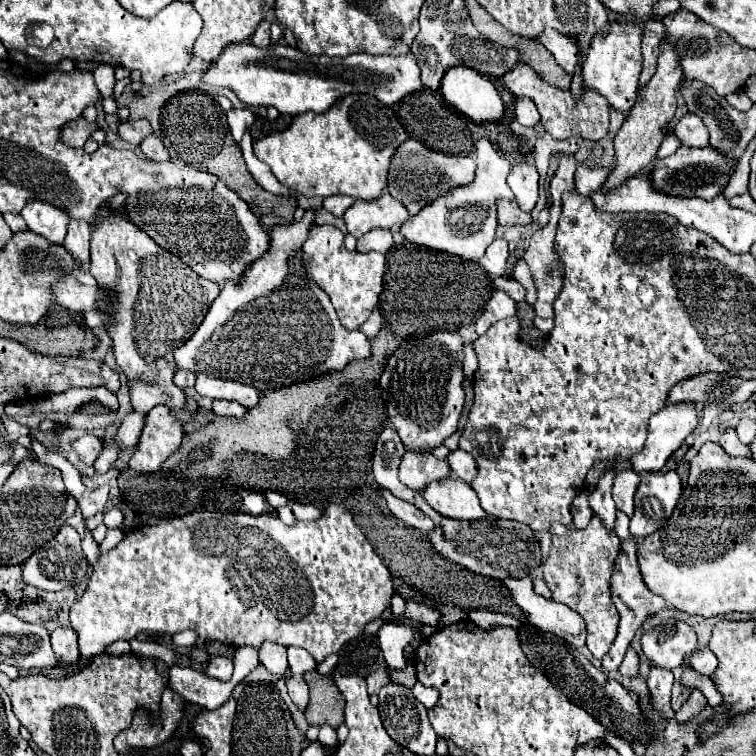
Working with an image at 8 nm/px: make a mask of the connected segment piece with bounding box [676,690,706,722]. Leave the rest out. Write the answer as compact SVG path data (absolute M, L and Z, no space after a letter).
M694 690L694 692L690 694L688 702L676 712L676 718L678 718L680 722L686 722L686 720L694 718L704 706L706 706L706 698L704 698L704 694L702 694L700 690Z

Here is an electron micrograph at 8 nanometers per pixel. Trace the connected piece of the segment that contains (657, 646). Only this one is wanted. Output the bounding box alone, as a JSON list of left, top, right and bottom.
[642,620,697,670]

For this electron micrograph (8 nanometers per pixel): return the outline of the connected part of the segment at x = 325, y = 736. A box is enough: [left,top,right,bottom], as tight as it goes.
[318,724,338,746]

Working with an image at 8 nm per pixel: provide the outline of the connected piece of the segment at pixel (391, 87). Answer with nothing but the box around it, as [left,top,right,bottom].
[204,44,420,116]

